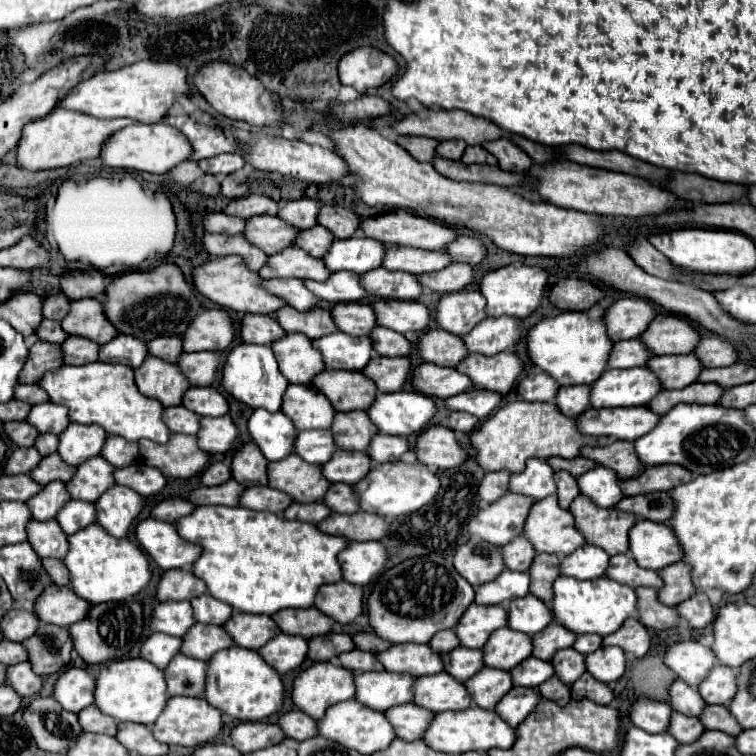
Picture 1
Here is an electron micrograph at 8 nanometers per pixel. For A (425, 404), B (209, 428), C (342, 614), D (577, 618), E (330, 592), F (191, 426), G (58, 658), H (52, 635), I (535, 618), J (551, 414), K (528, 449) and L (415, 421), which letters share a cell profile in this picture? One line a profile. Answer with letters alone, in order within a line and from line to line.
A L
B
C E
D
F
G H
I
J K

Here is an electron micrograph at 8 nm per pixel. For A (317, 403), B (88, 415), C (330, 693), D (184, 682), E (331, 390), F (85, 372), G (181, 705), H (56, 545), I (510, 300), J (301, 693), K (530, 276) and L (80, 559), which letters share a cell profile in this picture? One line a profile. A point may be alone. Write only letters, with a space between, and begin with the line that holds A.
A
B F
C J
D
E
G
H
I K
L

